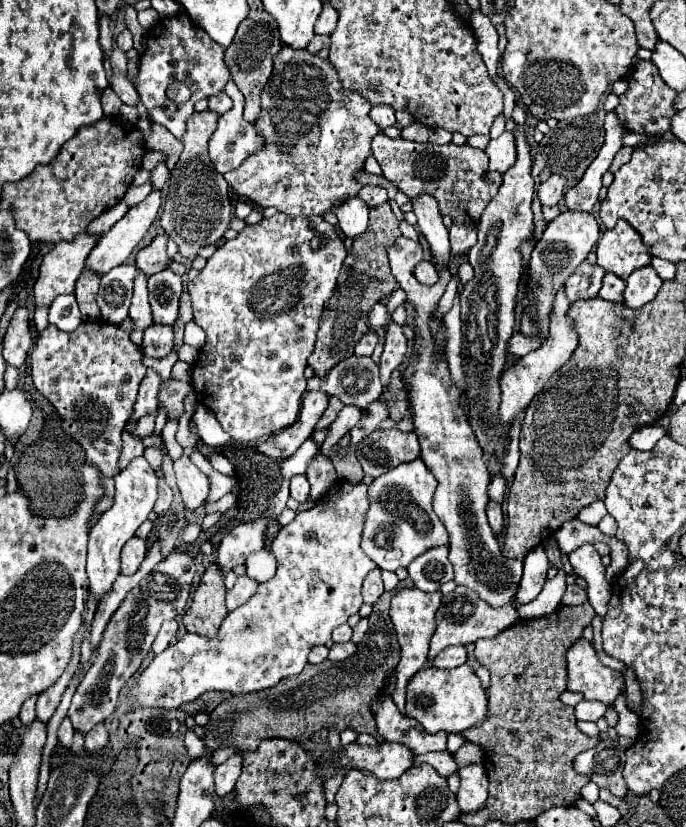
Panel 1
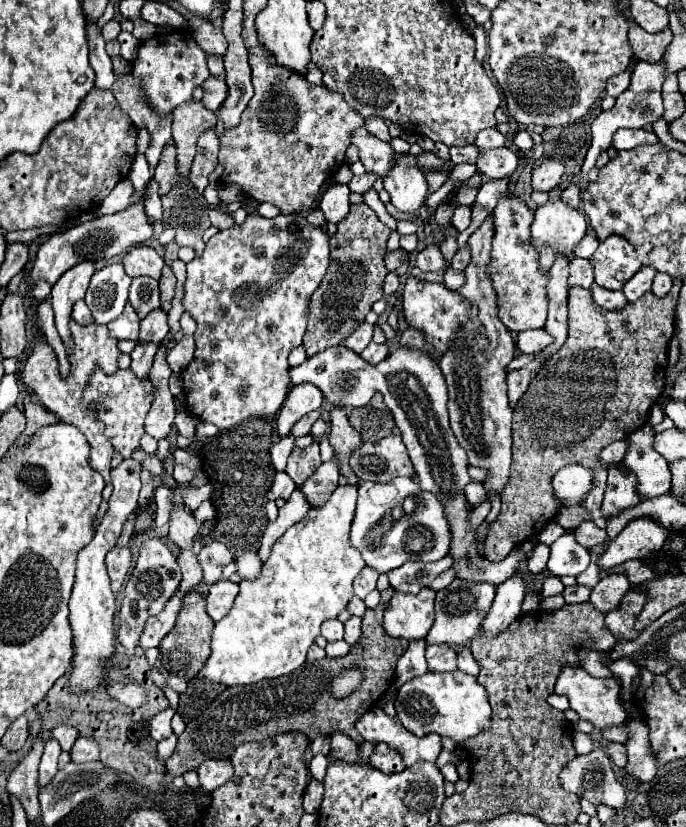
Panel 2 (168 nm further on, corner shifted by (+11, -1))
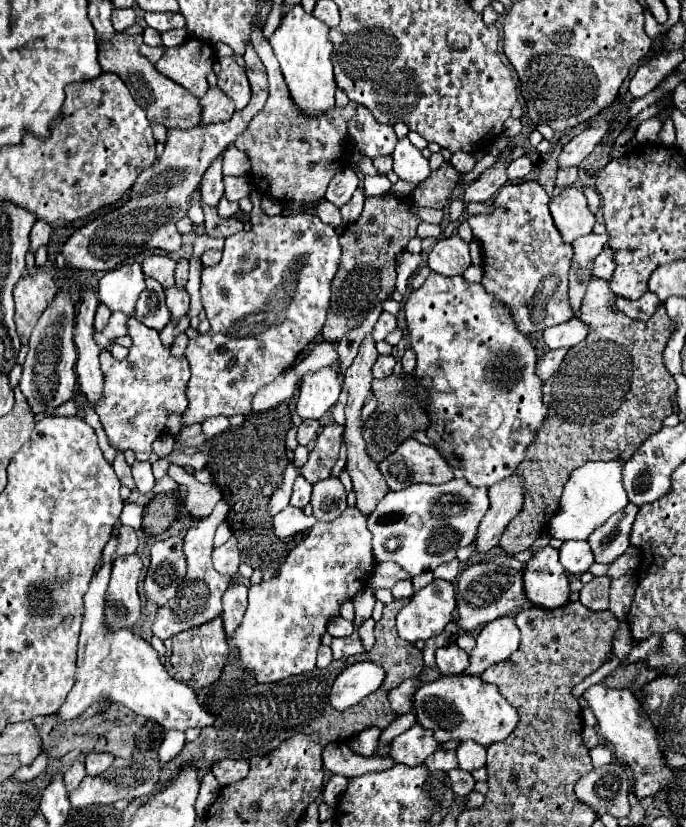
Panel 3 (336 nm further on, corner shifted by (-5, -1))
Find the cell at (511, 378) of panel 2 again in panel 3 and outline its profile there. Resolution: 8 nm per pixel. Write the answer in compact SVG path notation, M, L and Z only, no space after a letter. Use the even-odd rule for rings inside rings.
M566 348L546 352L546 354L536 362L536 376L540 376L542 380L548 380L548 378L558 370L558 366L560 366L562 358L566 356L566 352L568 352Z

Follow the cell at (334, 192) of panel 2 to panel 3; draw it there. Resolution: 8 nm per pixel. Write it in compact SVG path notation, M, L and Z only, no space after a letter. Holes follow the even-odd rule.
M344 168L344 170L336 172L336 176L332 178L332 182L328 186L328 192L326 192L326 200L332 202L334 206L342 208L344 204L350 202L350 198L354 194L354 190L358 188L358 184L360 184L360 180L354 174L354 170Z

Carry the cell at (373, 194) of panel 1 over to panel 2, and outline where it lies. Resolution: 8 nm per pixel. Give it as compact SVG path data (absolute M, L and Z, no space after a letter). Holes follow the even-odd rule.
M364 172L362 176L352 176L352 180L348 182L348 188L350 188L352 192L364 194L368 188L372 188L372 184L374 184L376 178L378 178L378 176L372 174L372 172Z

